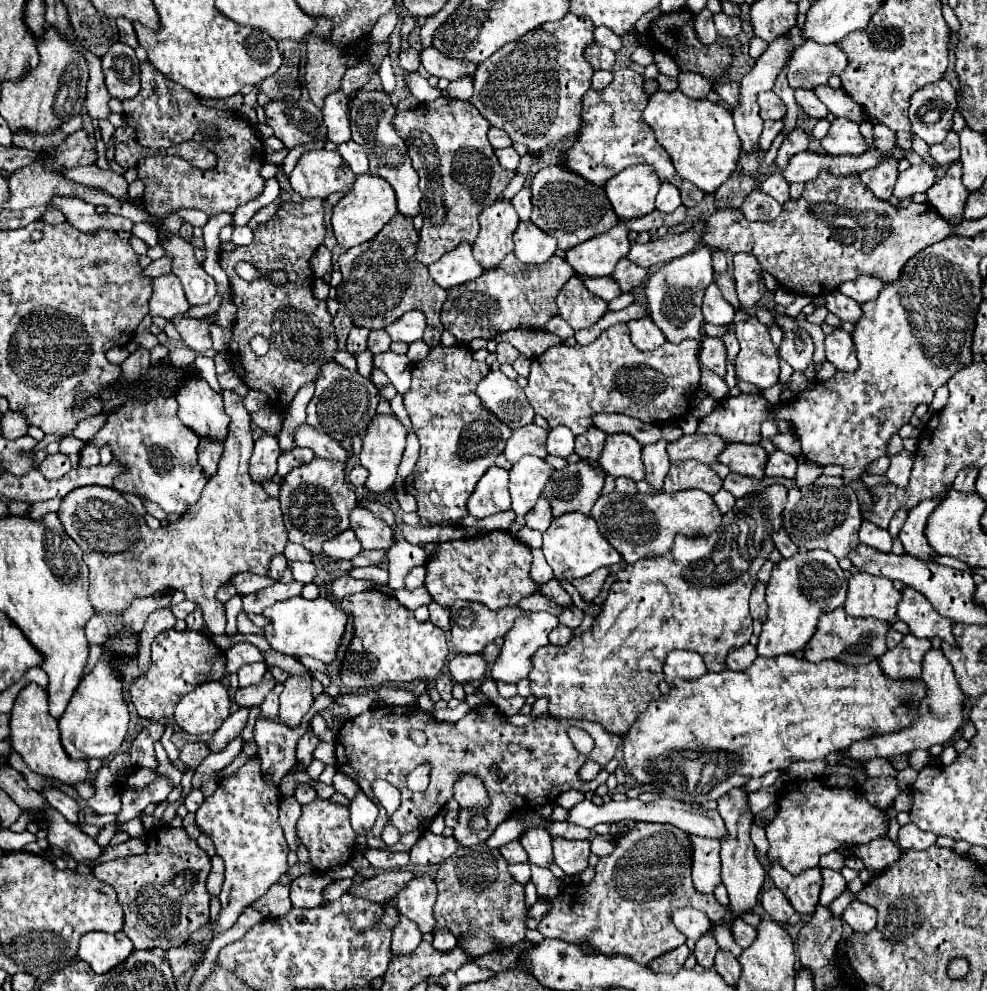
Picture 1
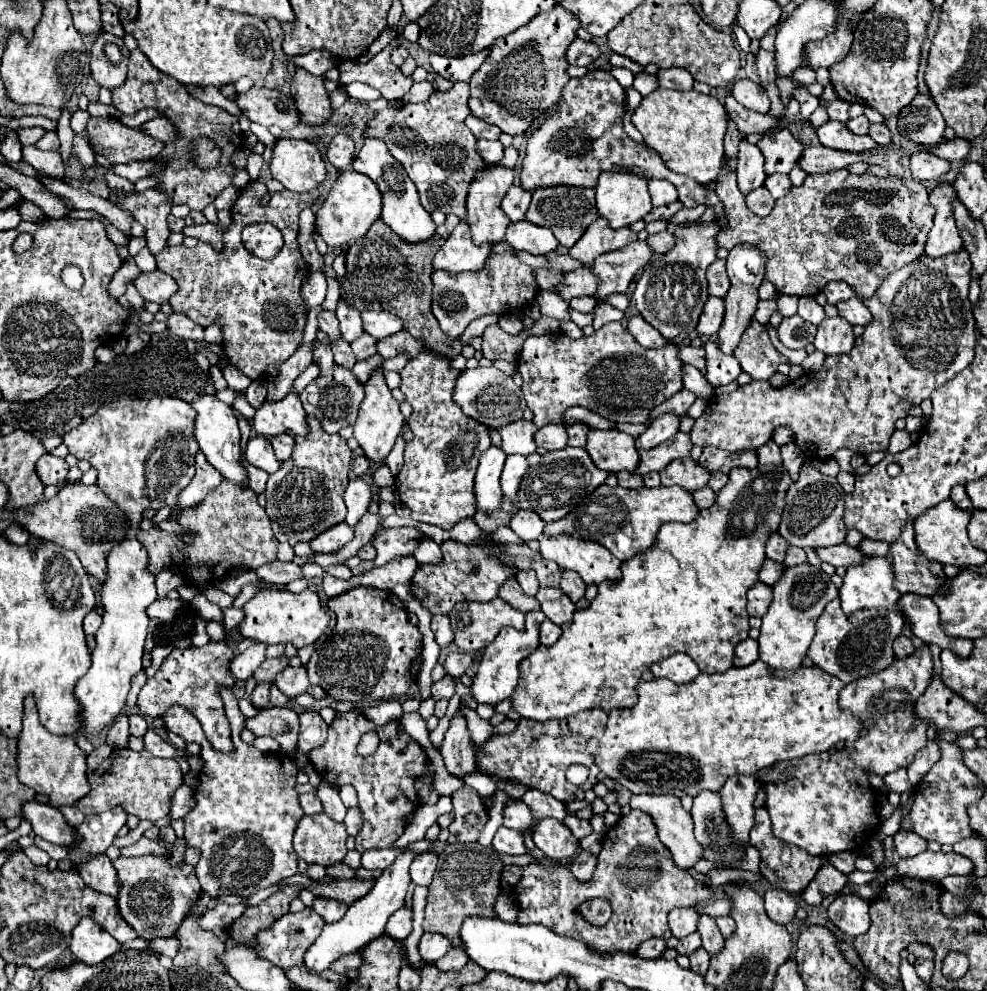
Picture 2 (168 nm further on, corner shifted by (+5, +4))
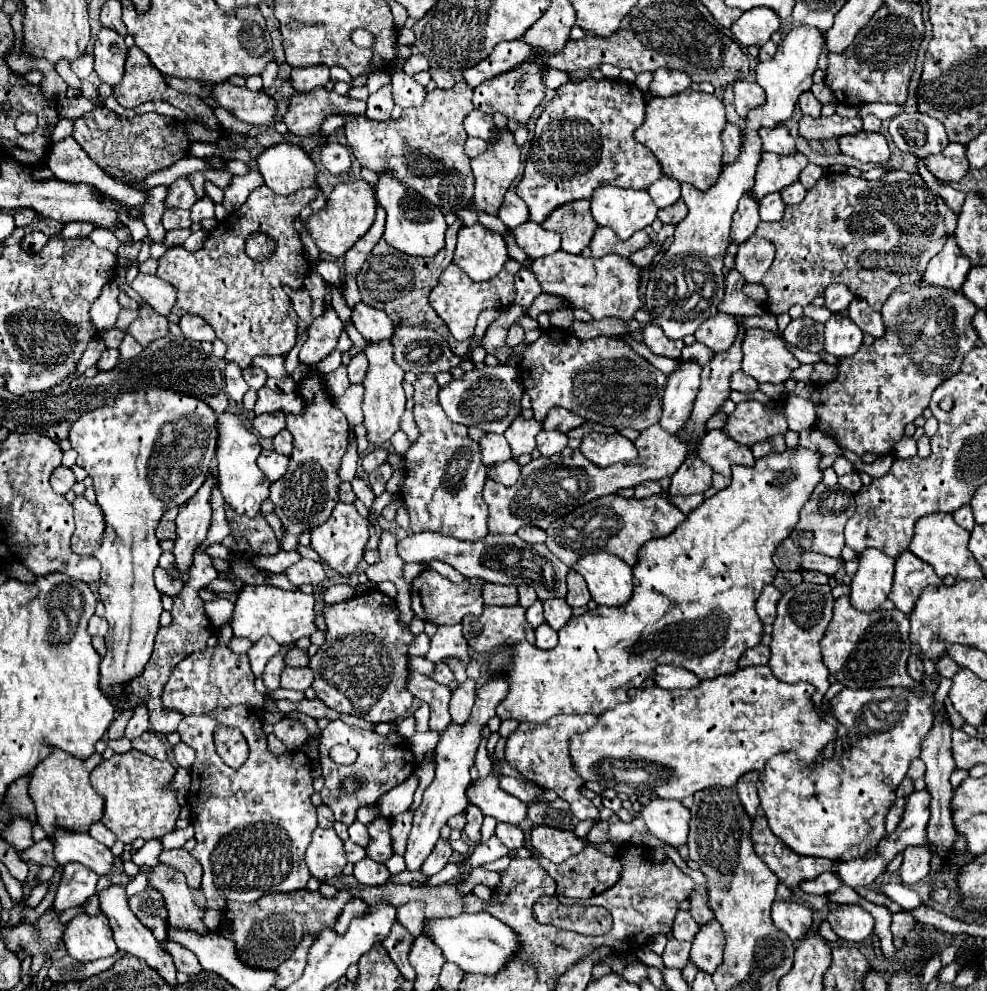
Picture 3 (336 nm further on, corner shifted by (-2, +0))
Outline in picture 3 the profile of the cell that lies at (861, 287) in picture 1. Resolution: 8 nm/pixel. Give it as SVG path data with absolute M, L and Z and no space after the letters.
M831 284L829 288L823 290L823 298L825 298L825 308L833 314L847 310L849 302L855 298L847 286L841 284Z

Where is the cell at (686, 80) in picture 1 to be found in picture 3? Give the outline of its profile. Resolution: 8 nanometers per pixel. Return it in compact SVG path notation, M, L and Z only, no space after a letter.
M659 68L653 72L653 80L649 84L649 92L653 96L675 96L683 90L687 90L691 86L691 78L681 72L681 70L667 70L667 68Z

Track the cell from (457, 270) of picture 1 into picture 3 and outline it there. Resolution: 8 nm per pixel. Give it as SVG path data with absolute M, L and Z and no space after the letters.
M481 224L463 226L459 230L453 264L465 270L465 274L475 282L493 278L507 260L507 246L499 232L487 230Z

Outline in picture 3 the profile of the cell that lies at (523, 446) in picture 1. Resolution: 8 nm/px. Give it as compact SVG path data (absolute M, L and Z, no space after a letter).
M517 416L513 420L513 424L505 430L505 438L515 458L521 454L531 454L535 450L535 436L539 434L539 430L541 424L535 418L525 420L523 416Z

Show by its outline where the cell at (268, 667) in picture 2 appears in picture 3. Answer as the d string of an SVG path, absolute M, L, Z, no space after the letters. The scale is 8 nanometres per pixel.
M291 648L285 656L285 664L287 666L307 666L309 664L309 656L307 656L307 650L301 650L301 648Z

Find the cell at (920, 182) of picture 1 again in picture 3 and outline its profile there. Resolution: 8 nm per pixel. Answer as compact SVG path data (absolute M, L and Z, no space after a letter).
M949 144L943 152L927 156L925 162L927 162L927 168L933 172L933 176L941 182L959 182L971 170L965 158L963 144Z

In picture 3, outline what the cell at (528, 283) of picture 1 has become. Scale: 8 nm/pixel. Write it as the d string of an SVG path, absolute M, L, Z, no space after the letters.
M509 260L495 278L491 278L487 282L473 282L471 278L467 278L467 274L459 266L449 264L443 270L443 274L439 276L437 286L431 290L429 304L435 308L435 312L441 316L441 320L447 324L447 328L451 330L451 334L457 340L467 340L469 336L473 336L473 328L475 328L477 316L485 308L497 308L497 310L501 310L501 308L511 306L511 302L515 300L513 282L515 282L515 274L519 272L519 268L521 268L519 262Z

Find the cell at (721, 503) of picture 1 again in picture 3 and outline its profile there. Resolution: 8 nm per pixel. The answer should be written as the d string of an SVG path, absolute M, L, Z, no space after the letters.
M665 494L665 498L675 504L679 510L685 510L685 514L689 514L691 510L695 510L701 502L703 502L703 494L693 494L693 496L675 496L675 494Z

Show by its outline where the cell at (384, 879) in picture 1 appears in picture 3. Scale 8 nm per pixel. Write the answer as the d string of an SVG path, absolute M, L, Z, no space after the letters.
M297 890L293 894L265 894L265 898L259 898L253 904L227 902L219 932L235 942L237 956L241 958L241 962L245 962L245 966L275 970L279 964L291 958L303 936L315 936L325 926L333 926L337 914L341 914L349 898L349 892L337 892L333 900L327 900L319 892Z

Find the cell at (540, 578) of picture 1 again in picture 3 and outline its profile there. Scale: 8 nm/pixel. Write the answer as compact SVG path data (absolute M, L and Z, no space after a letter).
M519 586L517 592L519 592L519 606L523 608L529 608L537 600L537 594L531 586Z

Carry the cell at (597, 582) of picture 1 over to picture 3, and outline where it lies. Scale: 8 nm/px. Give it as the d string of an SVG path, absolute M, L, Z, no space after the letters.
M569 570L569 574L567 574L567 586L569 586L569 592L567 592L567 604L569 606L587 606L587 602L591 600L591 594L589 594L589 590L587 590L587 584L585 584L585 580L579 576L579 574L575 574L575 570Z

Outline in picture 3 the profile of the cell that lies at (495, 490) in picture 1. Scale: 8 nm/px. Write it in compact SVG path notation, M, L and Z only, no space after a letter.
M487 432L487 434L479 440L479 446L481 446L481 460L483 460L487 466L493 466L493 464L497 464L497 462L505 462L505 460L511 458L511 448L509 448L505 436Z

